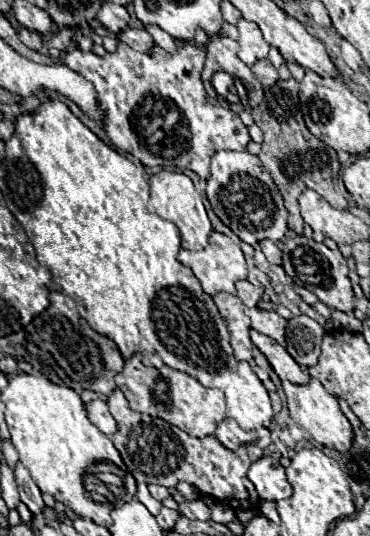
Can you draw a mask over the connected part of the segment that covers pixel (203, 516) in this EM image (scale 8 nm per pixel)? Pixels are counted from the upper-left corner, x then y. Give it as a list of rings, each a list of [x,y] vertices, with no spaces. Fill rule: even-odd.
[[[199,498],[195,502],[181,502],[179,504],[179,514],[189,518],[189,520],[209,520],[211,518],[211,512],[209,512],[209,506]]]

